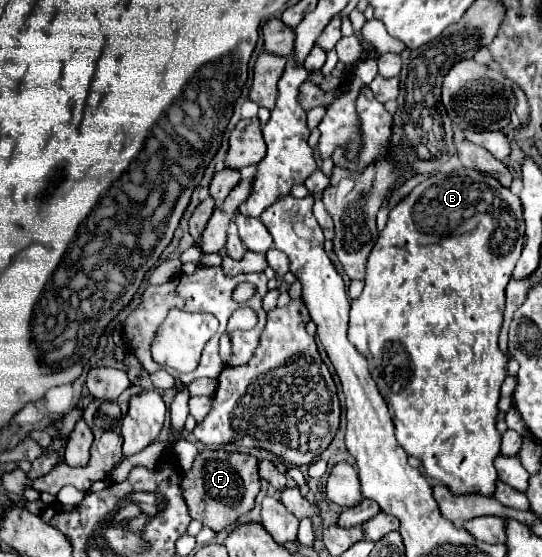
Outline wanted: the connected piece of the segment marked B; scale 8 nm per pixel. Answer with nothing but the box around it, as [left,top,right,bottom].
[348,170,526,496]

